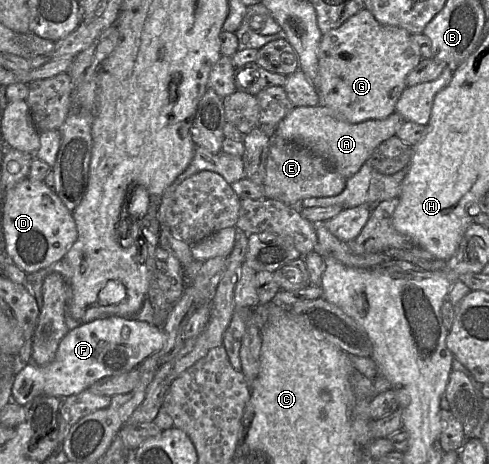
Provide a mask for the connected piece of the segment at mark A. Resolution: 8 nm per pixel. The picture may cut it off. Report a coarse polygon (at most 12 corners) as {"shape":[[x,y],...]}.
{"shape":[[294,107],[275,135],[352,177],[403,123]]}

